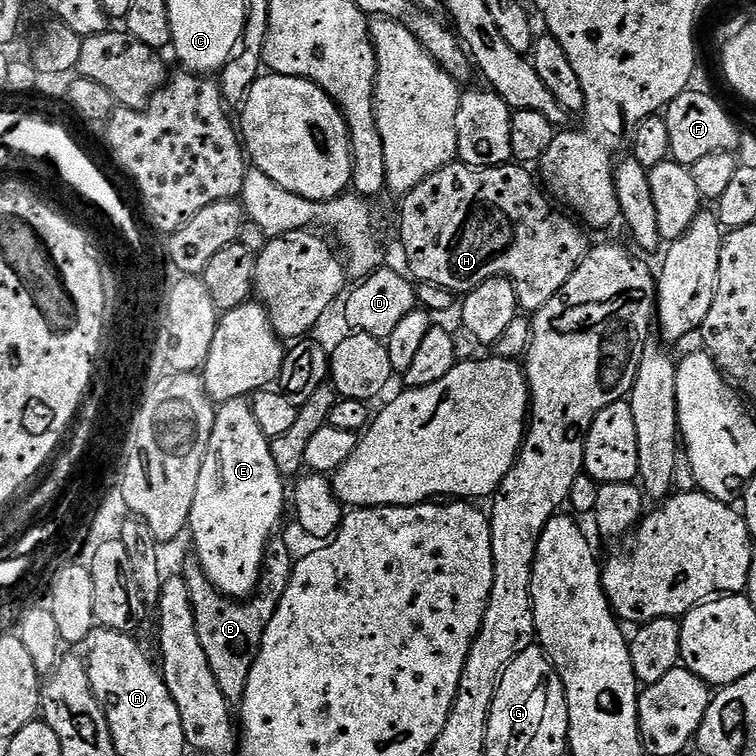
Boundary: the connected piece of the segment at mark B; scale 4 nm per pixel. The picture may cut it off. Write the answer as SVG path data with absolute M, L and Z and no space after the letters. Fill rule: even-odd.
M277 534L270 538L264 555L264 568L260 571L259 589L255 595L243 602L223 596L212 585L210 578L206 578L206 570L202 570L202 562L195 554L188 554L184 560L182 578L190 590L198 638L202 642L202 650L206 650L206 662L210 662L210 670L214 670L214 678L218 678L218 690L222 690L222 694L230 702L244 699L244 687L262 646L264 631L270 618L276 613L282 594L286 594L286 586L292 577L294 555L292 556L282 536Z

